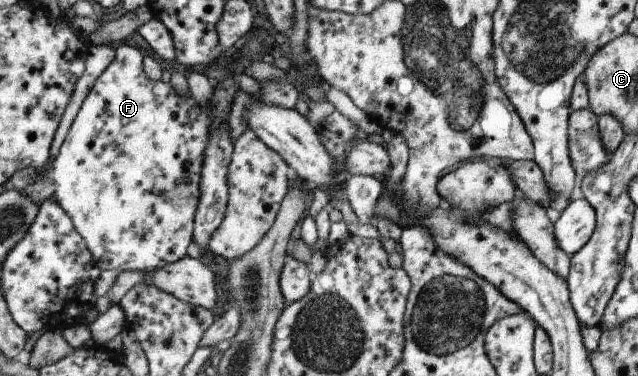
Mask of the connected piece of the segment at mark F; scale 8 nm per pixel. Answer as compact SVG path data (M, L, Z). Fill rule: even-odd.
M119 45L115 49L115 57L109 66L101 73L100 77L93 83L93 87L85 99L83 99L80 109L77 111L62 145L59 147L56 157L48 161L36 171L37 177L33 183L25 185L22 195L28 198L35 206L44 203L48 198L54 200L58 207L69 217L76 233L82 238L89 254L93 259L93 264L101 271L103 269L113 269L115 272L139 271L149 272L167 264L178 261L186 256L185 249L192 239L192 220L196 211L196 201L198 200L198 182L200 168L202 165L202 154L208 142L208 126L210 125L210 113L212 106L210 99L203 108L195 106L190 95L187 98L178 97L169 83L163 83L160 79L157 82L150 81L142 73L141 53L129 47L129 45Z

